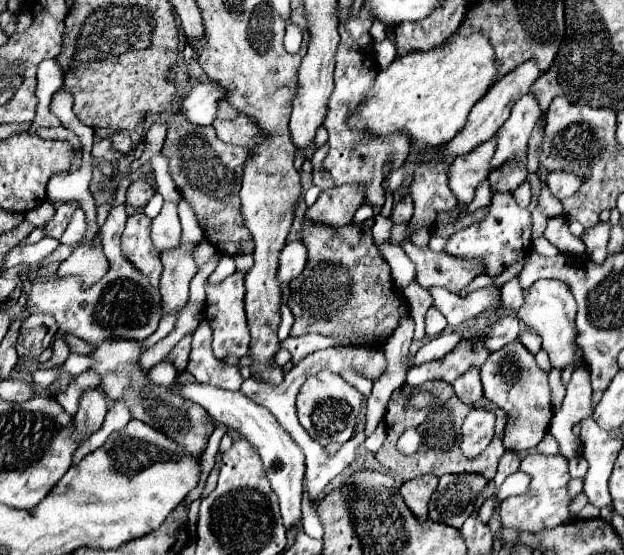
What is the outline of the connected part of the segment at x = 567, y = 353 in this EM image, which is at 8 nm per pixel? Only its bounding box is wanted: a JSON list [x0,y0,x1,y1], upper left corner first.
[517,279,585,371]

